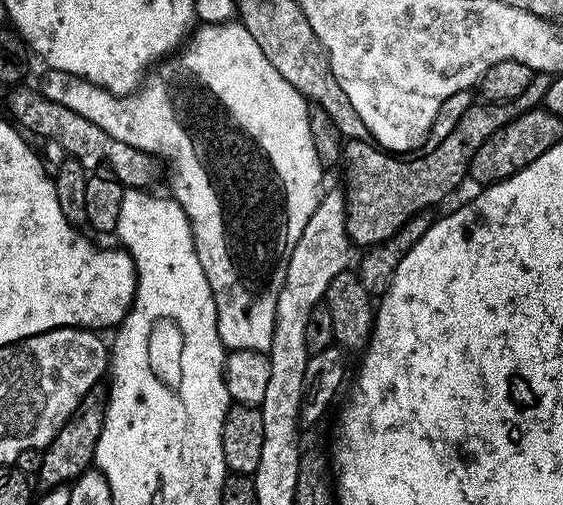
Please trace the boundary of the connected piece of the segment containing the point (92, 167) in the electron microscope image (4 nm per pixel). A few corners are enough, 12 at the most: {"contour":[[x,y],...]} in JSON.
{"contour":[[16,86],[11,119],[62,146],[90,174],[103,164],[128,190],[161,183],[157,157],[90,118]]}

